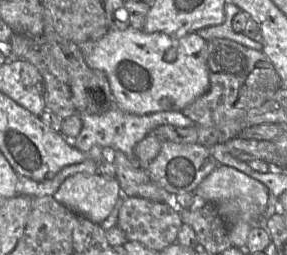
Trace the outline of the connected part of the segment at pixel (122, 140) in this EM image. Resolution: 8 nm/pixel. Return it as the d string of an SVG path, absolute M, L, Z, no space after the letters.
M117 105L102 114L79 114L82 120L82 129L79 135L73 139L73 147L86 154L94 146L109 147L114 151L123 152L137 166L138 160L134 153L135 146L146 136L150 135L155 128L161 125L172 125L183 128L196 125L196 123L179 111L160 111L146 115L135 115L122 111Z

